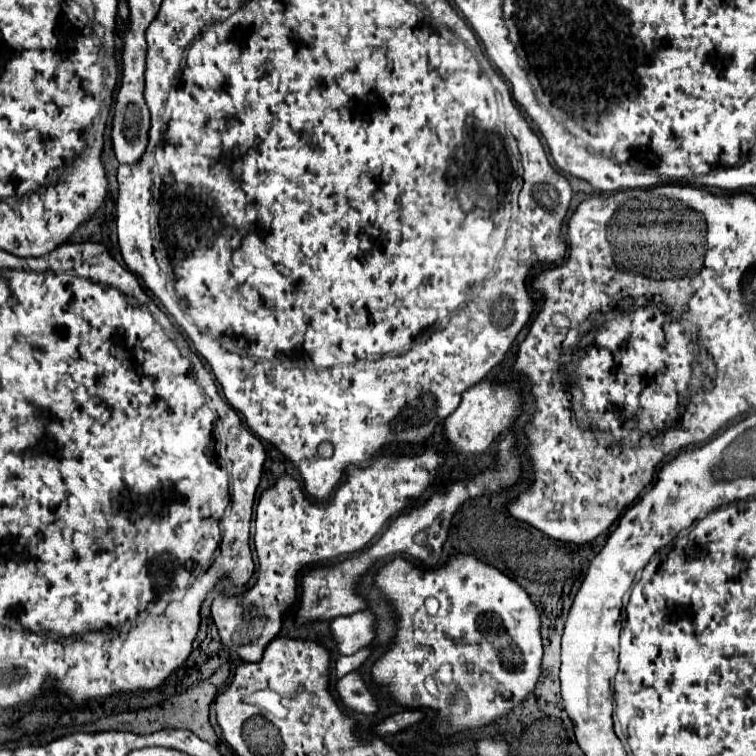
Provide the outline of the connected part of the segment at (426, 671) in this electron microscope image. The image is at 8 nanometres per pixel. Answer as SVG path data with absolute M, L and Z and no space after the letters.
M459 554L453 556L445 568L423 572L403 558L393 558L377 572L375 584L395 606L399 628L395 644L391 644L385 656L375 662L371 674L399 704L437 710L439 716L433 722L435 732L449 736L459 730L489 724L511 712L535 690L543 656L539 612L529 594L497 568L479 562L475 556Z

